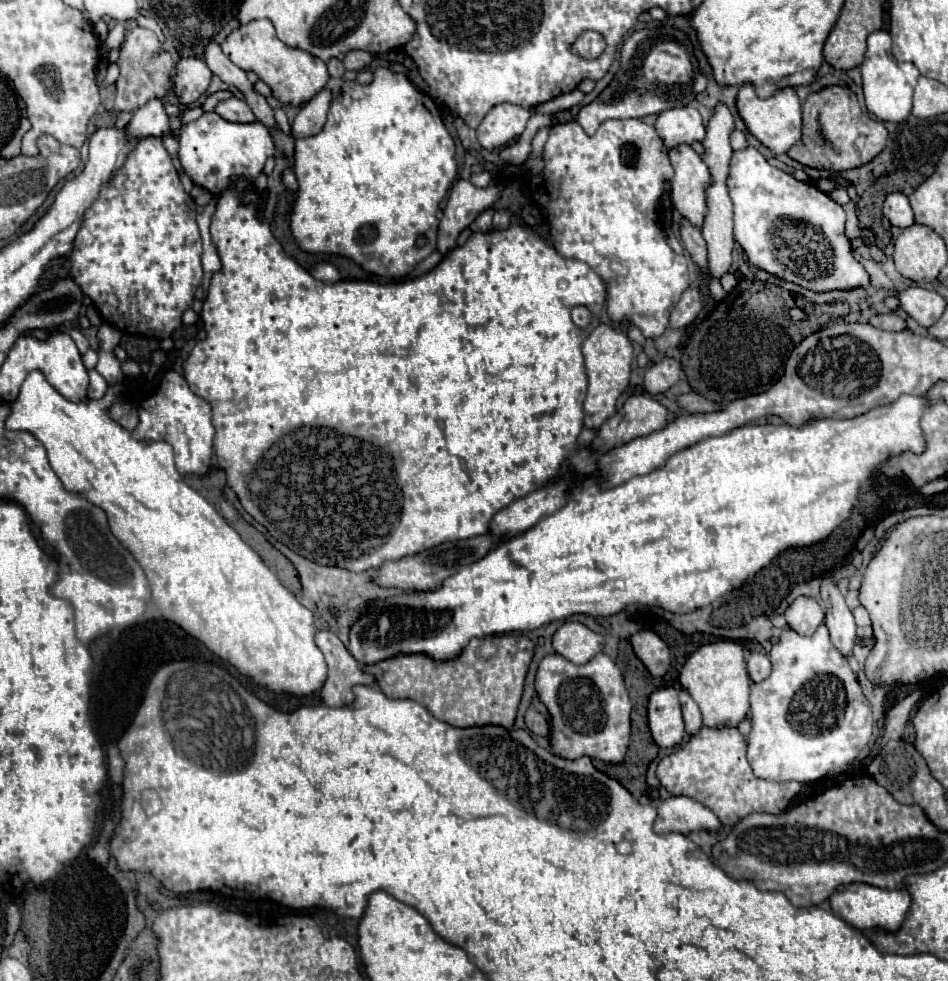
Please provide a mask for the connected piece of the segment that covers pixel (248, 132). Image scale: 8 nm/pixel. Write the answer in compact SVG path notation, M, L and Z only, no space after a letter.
M205 112L199 120L185 124L181 128L179 148L179 160L185 172L197 186L207 188L213 196L217 196L233 176L245 176L247 180L255 182L263 170L265 160L275 156L275 142L267 126L261 122L233 124L215 112Z

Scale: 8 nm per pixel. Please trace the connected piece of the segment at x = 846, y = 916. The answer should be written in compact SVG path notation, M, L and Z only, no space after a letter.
M851 884L845 886L843 890L835 892L829 898L831 910L833 914L837 914L839 918L843 918L847 924L851 924L857 930L873 930L873 928L881 928L885 932L897 932L901 930L905 916L911 908L911 894L907 888L895 888L895 890L883 890L877 886L869 886L869 884Z

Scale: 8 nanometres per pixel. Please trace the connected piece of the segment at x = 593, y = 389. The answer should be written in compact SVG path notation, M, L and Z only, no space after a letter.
M599 324L583 342L583 356L585 368L589 378L587 398L585 398L585 426L597 430L609 416L615 414L615 402L623 394L629 384L631 376L631 360L633 360L633 346L631 340L619 328L611 324Z

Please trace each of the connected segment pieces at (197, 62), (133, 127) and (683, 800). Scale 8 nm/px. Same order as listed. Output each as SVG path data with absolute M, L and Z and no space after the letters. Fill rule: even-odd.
M185 58L177 64L175 72L175 94L177 100L187 106L197 102L211 84L211 70L201 58Z
M157 98L149 100L143 108L139 108L129 120L129 124L125 126L127 138L149 138L149 136L163 138L171 132L173 128L171 128L169 116L163 108L163 102Z
M671 796L657 808L653 830L657 834L689 834L693 830L717 830L719 826L721 822L717 816L703 804L697 804L687 796Z

